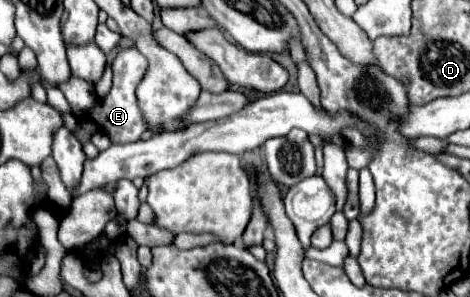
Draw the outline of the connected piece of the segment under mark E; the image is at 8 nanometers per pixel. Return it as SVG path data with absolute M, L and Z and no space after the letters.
M135 47L121 49L113 59L113 87L107 93L107 97L103 97L95 105L93 113L87 113L87 119L95 123L111 139L111 143L133 143L141 139L141 135L149 129L147 121L143 121L143 113L135 97L135 89L141 77L145 77L145 73L147 73L147 59Z

